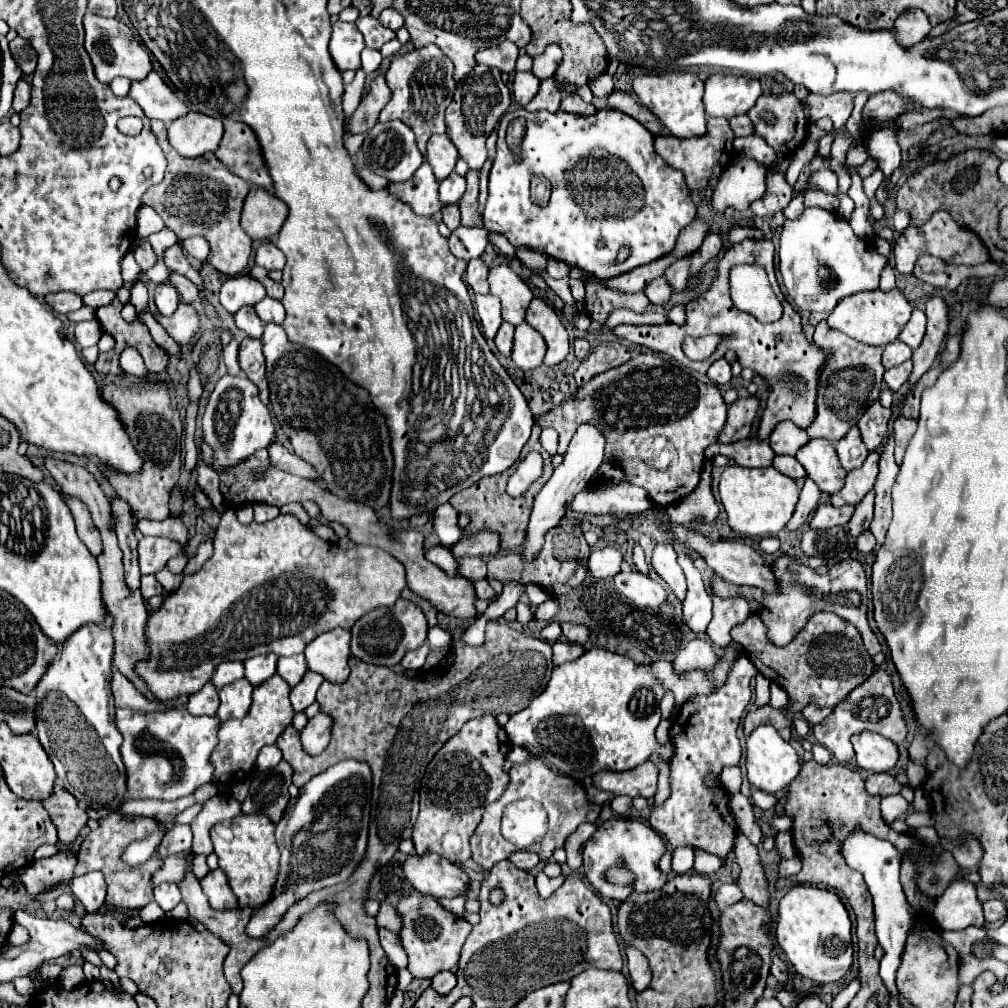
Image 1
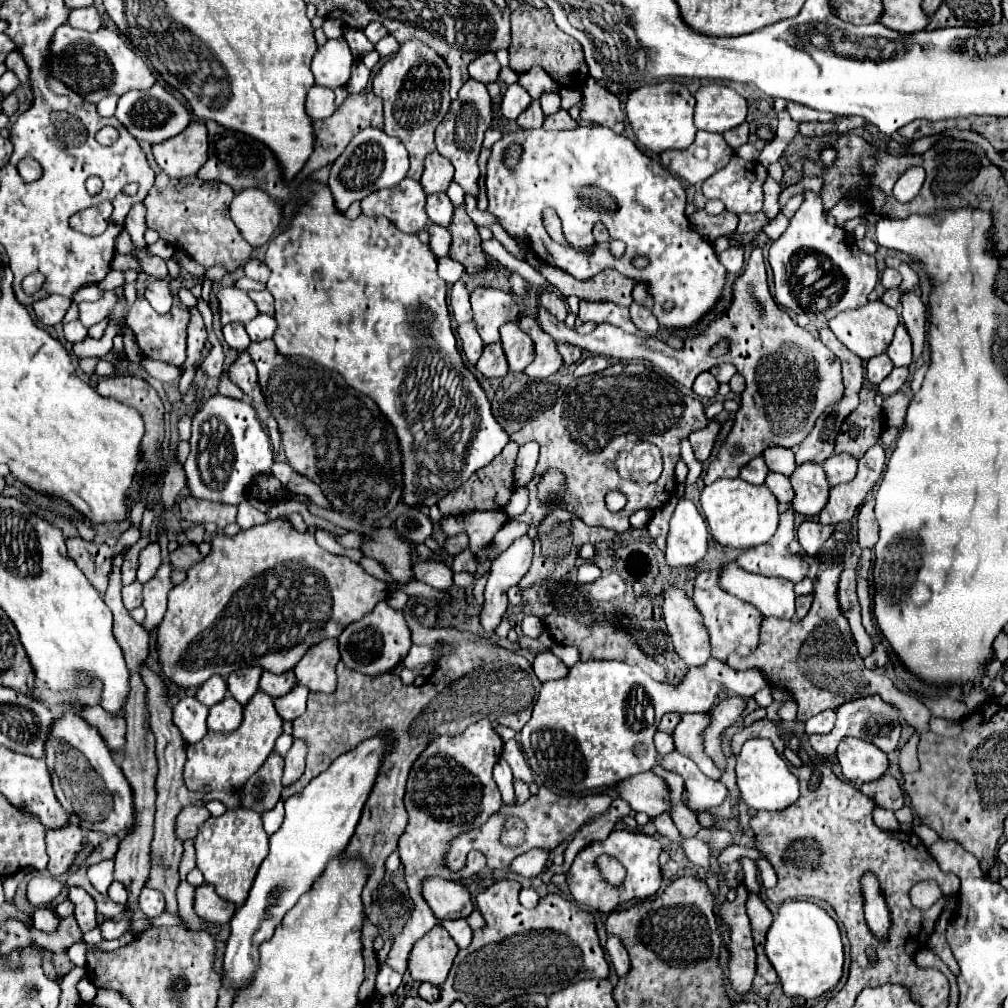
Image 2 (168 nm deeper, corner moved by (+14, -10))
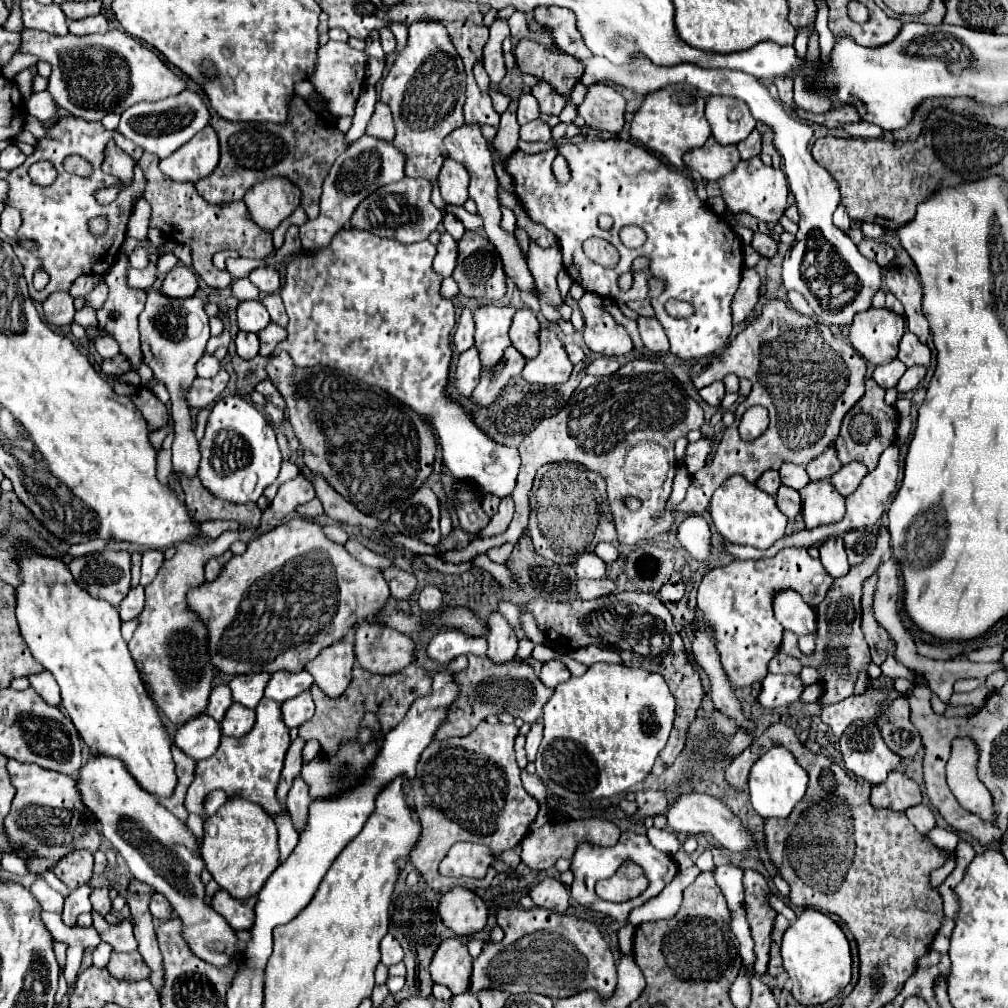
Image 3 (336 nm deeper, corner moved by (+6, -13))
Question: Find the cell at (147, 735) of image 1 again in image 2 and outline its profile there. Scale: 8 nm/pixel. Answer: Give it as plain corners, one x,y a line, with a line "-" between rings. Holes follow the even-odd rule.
85,707
83,719
91,723
105,739
107,747
117,753
125,747
125,713
109,713
103,707

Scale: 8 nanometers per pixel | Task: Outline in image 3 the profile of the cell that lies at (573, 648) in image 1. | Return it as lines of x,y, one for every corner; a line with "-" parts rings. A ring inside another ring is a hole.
561,660
545,662
543,668
541,668
541,674
539,674
539,680
549,688
555,688
557,684
561,684
569,678
571,678
571,672
567,670
567,666

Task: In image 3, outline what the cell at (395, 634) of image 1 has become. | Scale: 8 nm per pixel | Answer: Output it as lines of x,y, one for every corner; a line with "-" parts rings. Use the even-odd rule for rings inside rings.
363,622
355,630
355,656
359,666
377,674
393,674
413,660
413,640
407,634

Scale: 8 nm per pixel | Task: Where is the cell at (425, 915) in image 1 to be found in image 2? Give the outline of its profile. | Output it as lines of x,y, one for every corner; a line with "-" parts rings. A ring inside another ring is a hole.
435,925
413,945
409,953
409,973
415,981
441,985
453,965
455,955
457,943
441,925

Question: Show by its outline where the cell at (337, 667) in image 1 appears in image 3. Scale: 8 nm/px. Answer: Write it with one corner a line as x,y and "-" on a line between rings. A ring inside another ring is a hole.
349,632
341,642
321,650
321,654
305,664
305,670
315,678
315,684
329,696
337,698
351,682
351,668
355,664
355,638

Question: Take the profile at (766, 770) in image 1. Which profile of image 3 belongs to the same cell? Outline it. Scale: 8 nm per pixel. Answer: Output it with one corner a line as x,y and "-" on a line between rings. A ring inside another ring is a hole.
783,746
765,752
751,768
749,774
749,796
755,812
763,818
787,818
795,804
805,796
807,772
797,764
793,754

